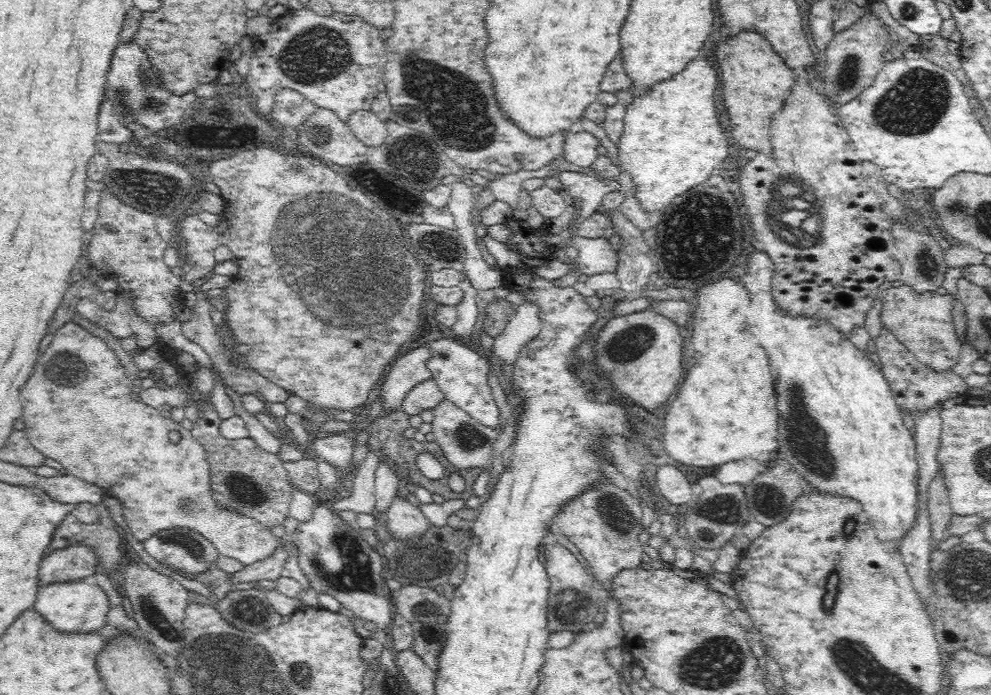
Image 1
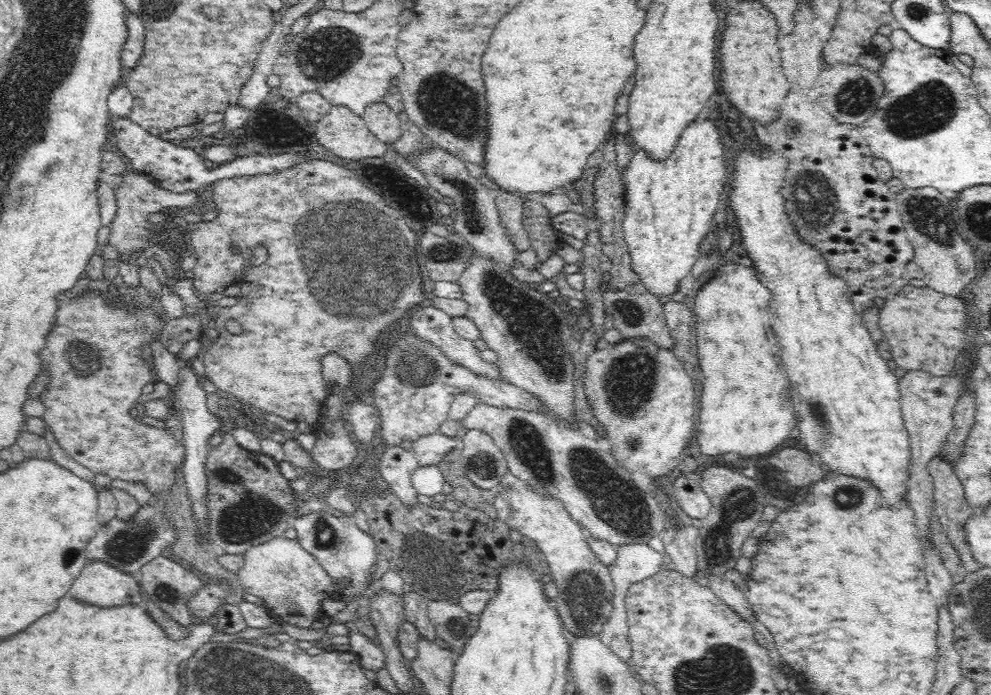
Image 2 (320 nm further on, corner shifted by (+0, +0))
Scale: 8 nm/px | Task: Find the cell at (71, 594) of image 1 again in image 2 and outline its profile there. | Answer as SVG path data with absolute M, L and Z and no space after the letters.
M88 562L77 576L68 596L82 605L112 609L143 604L140 583L130 573L116 570L105 562Z

